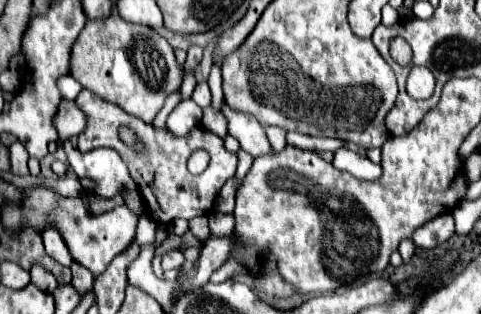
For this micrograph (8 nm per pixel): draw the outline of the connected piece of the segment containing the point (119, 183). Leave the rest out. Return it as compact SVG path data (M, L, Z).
M70 138L62 142L66 149L68 163L78 177L90 177L96 181L96 193L102 197L112 197L122 189L136 189L128 167L114 149L94 149L90 153L80 153L71 145Z

